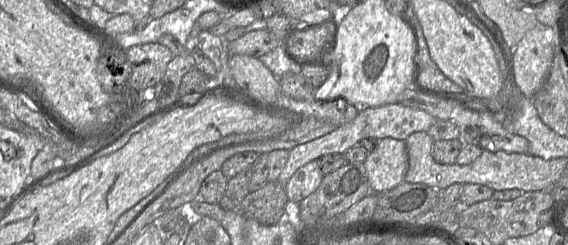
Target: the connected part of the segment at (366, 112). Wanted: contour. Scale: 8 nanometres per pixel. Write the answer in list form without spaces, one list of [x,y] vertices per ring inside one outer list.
[[[387,104],[374,108],[359,109],[357,116],[346,125],[338,127],[323,137],[298,145],[291,149],[286,166],[277,181],[286,188],[287,183],[294,173],[300,167],[311,161],[319,160],[327,154],[344,154],[348,149],[356,146],[366,138],[395,138],[405,141],[412,133],[427,132],[434,124],[435,120],[437,119],[425,111],[413,109],[402,104]]]

